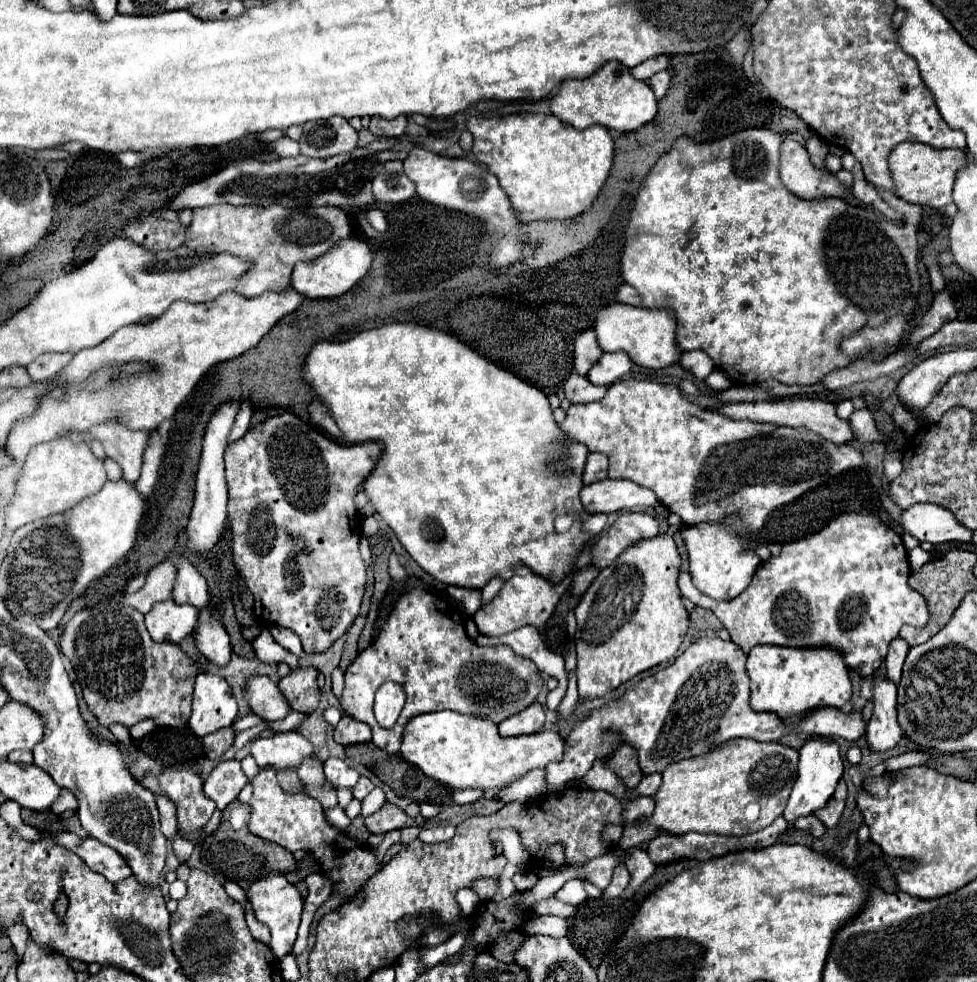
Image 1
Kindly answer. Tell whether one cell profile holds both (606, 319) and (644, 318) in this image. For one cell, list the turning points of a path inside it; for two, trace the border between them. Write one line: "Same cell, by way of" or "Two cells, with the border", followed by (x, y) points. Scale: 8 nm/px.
Same cell, by way of (639, 313)

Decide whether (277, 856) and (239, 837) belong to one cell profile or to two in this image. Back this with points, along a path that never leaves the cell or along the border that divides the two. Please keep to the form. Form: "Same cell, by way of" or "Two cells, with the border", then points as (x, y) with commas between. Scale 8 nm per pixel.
Same cell, by way of (261, 849)

